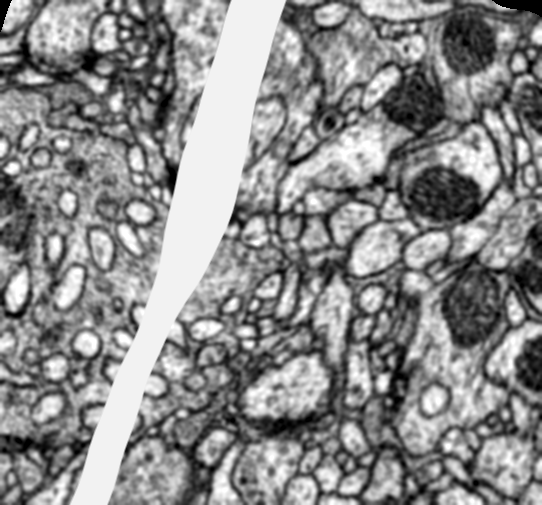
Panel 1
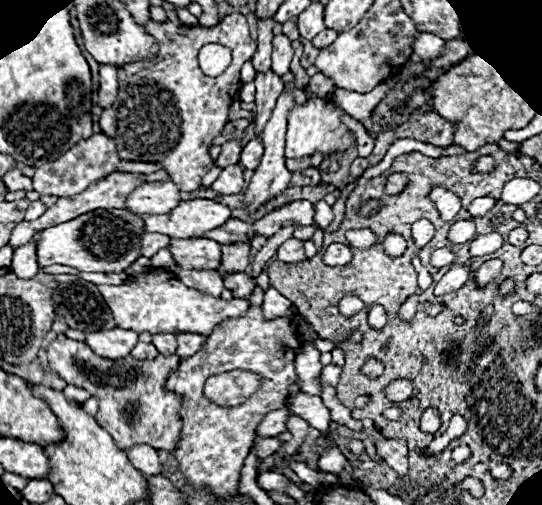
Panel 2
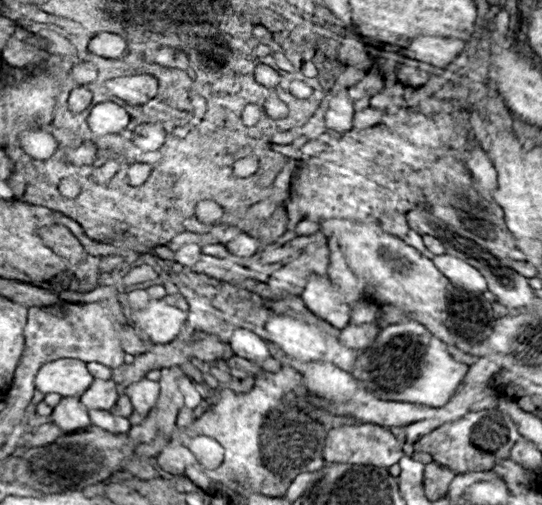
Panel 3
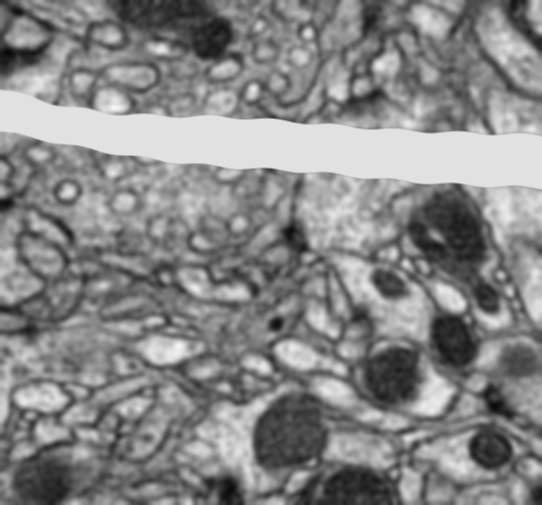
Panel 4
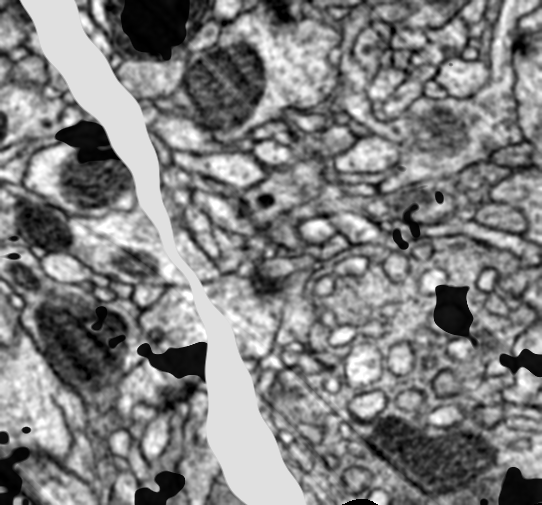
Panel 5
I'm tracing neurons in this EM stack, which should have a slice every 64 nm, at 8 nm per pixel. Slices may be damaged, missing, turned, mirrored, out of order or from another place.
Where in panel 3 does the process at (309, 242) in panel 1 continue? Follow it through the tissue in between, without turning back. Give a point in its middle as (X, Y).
(290, 279)

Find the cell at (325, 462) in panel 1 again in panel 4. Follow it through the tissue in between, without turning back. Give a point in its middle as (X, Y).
(81, 415)

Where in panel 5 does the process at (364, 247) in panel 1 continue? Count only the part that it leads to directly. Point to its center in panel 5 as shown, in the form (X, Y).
(238, 169)

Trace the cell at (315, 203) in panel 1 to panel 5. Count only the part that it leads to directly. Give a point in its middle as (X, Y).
(197, 222)

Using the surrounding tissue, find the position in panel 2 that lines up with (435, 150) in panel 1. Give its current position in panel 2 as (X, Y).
(92, 267)

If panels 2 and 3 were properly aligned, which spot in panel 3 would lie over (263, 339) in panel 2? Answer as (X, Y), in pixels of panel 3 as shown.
(331, 183)

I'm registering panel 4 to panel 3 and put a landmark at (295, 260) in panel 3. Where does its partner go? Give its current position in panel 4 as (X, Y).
(299, 286)

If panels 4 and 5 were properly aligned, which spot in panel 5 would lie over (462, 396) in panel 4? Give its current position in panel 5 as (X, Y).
(20, 177)

